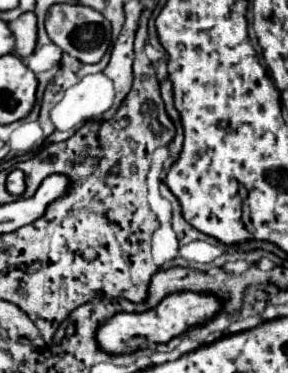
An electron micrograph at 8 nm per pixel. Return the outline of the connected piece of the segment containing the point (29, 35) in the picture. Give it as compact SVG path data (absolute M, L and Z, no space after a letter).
M33 12L21 14L17 20L9 22L9 28L15 36L15 54L27 58L33 54L37 44L37 18Z

